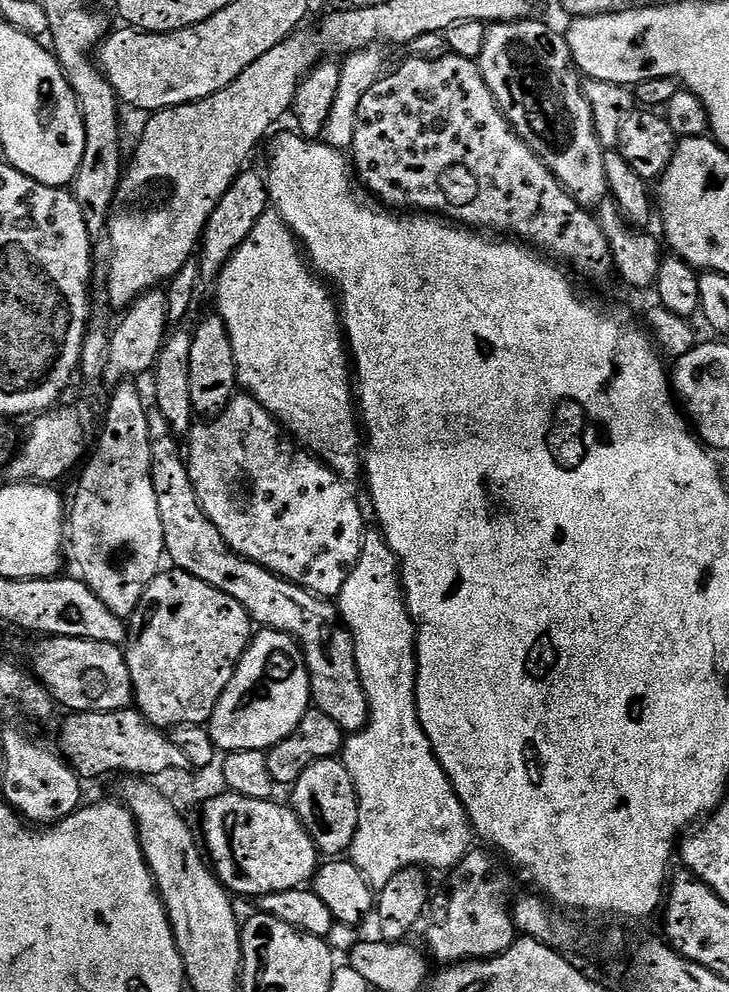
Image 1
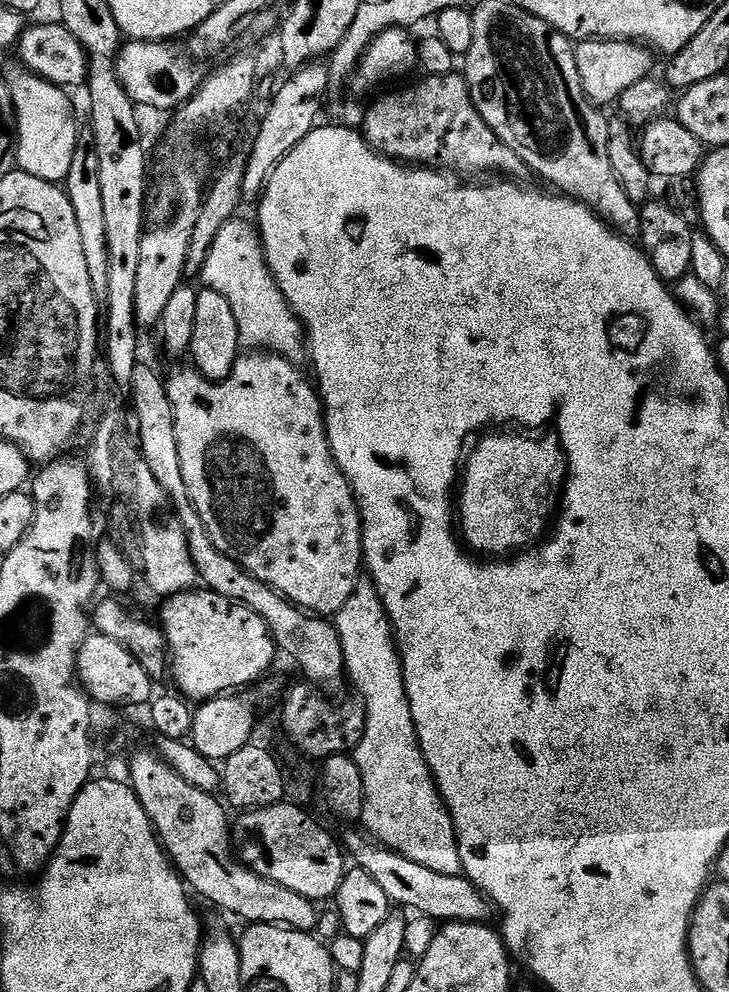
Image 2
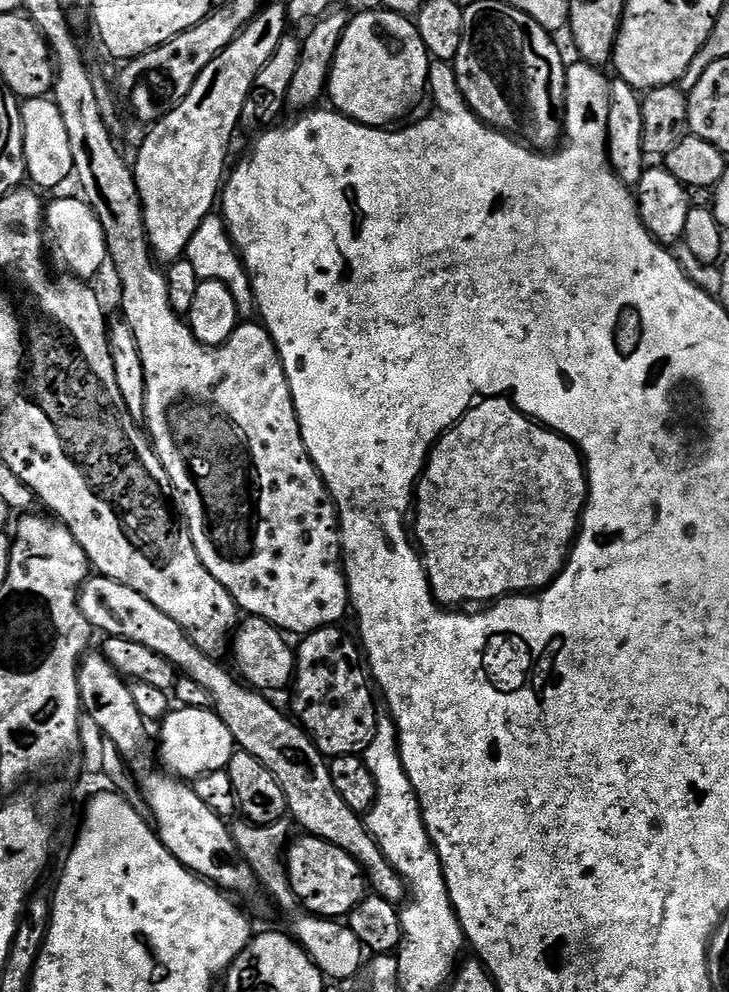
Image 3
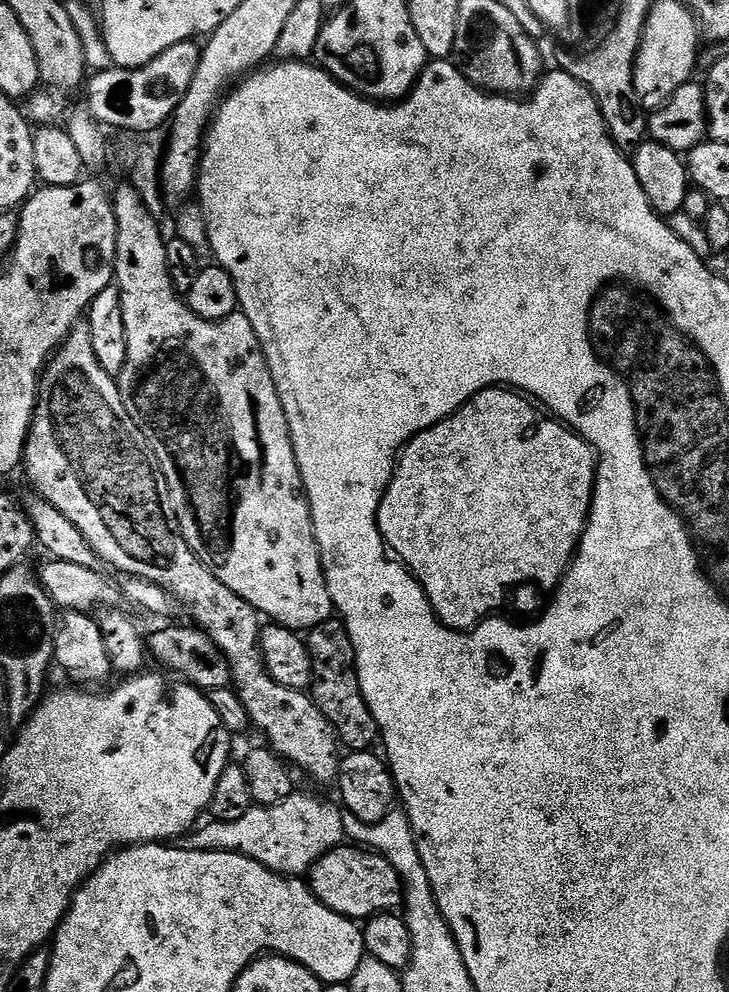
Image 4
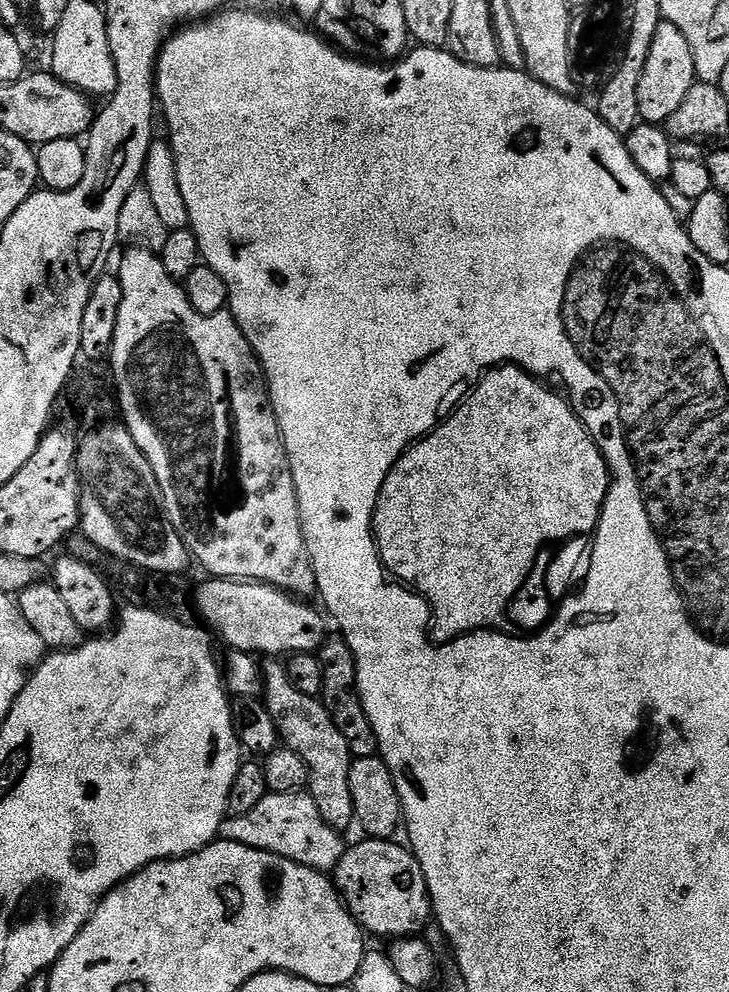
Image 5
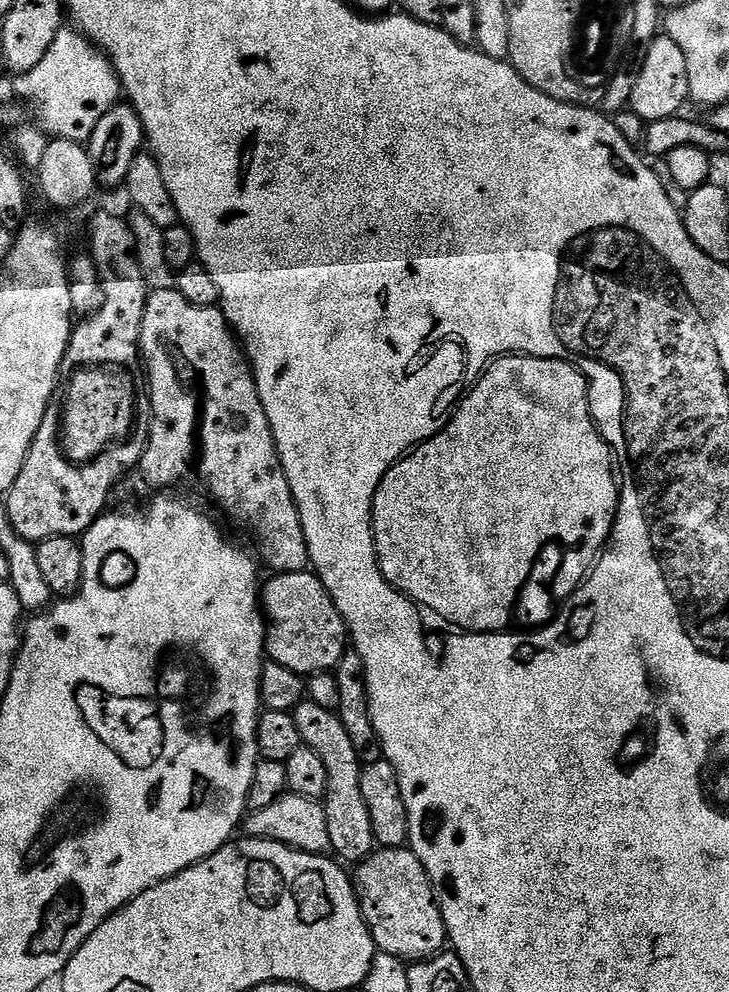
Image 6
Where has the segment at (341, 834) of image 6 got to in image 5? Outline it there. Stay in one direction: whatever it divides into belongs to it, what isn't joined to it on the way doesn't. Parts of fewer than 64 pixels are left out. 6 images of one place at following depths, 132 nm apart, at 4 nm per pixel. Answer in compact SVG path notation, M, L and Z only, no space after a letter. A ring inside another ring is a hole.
M268 658L262 664L264 670L264 705L276 719L283 747L294 750L308 767L308 788L318 811L330 827L341 834L356 824L354 794L350 792L350 768L353 754L342 738L342 730L334 726L334 718L315 696L302 694L294 682L290 682L287 667L279 659Z

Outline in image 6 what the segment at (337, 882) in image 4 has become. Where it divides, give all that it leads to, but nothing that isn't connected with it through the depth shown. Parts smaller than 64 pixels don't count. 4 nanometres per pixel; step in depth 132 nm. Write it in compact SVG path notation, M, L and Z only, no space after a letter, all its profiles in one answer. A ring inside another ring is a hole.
M377 847L372 855L355 865L354 887L356 900L360 903L360 913L364 915L364 920L367 922L372 935L372 941L381 953L397 956L398 959L405 962L415 962L428 960L445 951L448 931L440 913L440 903L436 900L436 891L432 888L432 883L422 866L422 862L418 862L411 847Z

